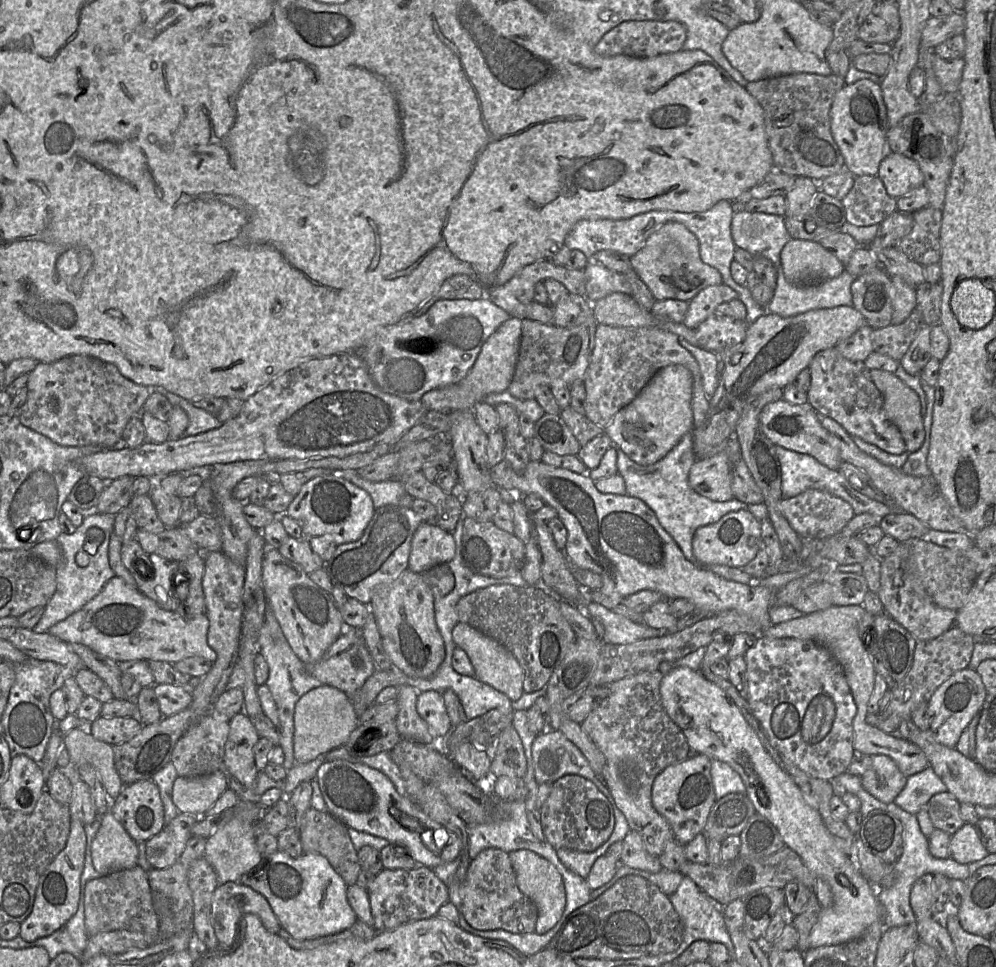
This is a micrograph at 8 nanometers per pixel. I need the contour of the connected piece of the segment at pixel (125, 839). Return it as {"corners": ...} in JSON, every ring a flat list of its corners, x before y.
{"corners":[[109,810,99,815,100,826,92,841,91,855,101,876,138,866,139,847]]}

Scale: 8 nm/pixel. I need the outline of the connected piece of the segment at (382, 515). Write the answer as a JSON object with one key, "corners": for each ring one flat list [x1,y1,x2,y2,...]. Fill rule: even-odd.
{"corners":[[385,505,375,509,373,517,361,538,355,542,337,545,332,558,324,563,324,568,332,584,343,590,349,598,369,605,375,589,382,585,390,584,408,569,413,535,416,529,424,522,422,517,412,508,399,505]]}

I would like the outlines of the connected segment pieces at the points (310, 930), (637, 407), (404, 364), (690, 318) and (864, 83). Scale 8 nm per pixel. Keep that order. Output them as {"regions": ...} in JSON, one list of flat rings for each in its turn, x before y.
{"regions":[[[278,850,262,857,257,866,246,873,240,882,262,894,269,902,280,925,296,940,315,939,339,933,350,928,358,917,347,899,347,884,324,856,316,853,303,853,298,858]],[[671,364,659,369,625,407,604,428,612,443,632,461,647,466,662,459,693,428,691,408,692,375,684,366]],[[489,298,439,300,424,314,380,328,358,352,373,382,385,393,418,401,434,389,460,382,471,370,486,340,511,315]],[[713,285,701,290,688,302,688,310,682,323,696,328,723,302,738,298,738,293,727,285]],[[869,79,845,84,834,97,830,122,831,134,843,156,845,168,854,177,877,175,881,161,892,152,887,140,890,128,880,85]]]}

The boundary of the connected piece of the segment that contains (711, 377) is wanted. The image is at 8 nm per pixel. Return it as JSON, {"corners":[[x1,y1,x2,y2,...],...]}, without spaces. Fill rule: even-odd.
{"corners":[[678,336,678,339,680,345,689,351,697,362,701,373,703,390,709,401,717,389,724,369,724,362,720,360,716,353,701,349,681,336]]}

